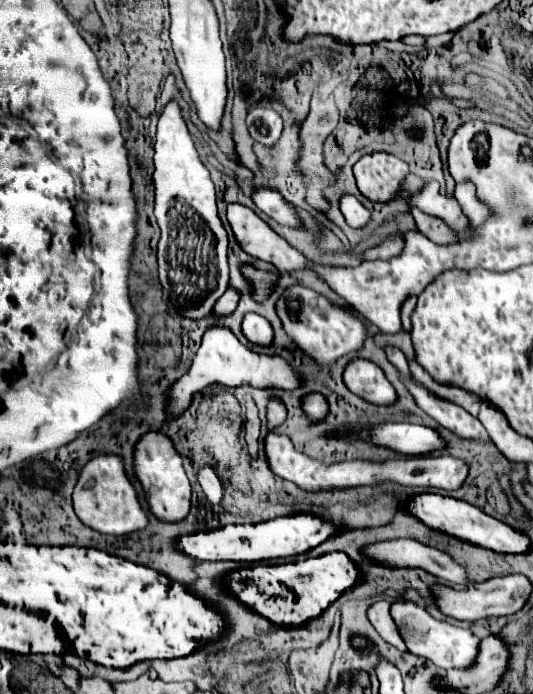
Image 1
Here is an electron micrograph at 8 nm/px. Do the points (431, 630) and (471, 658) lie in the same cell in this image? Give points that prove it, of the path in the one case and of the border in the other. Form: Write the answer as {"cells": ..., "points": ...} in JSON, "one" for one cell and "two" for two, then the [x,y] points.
{"cells":"one","points":[[450,647]]}

